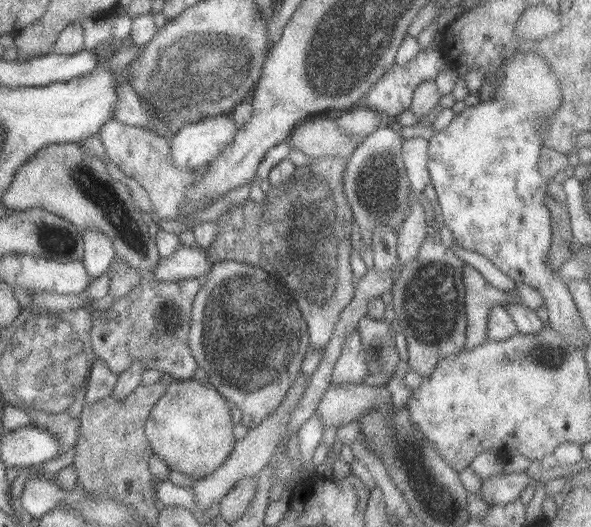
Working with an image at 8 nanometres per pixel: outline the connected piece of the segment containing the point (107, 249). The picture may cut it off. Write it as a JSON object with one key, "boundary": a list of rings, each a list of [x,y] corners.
{"boundary":[[[93,226],[80,231],[82,237],[81,263],[89,275],[89,280],[101,276],[113,261],[114,251],[105,234],[94,230]]]}

